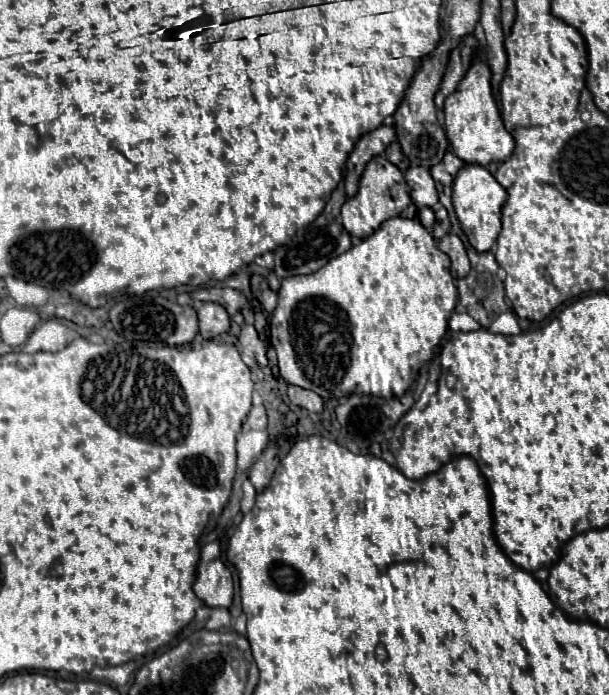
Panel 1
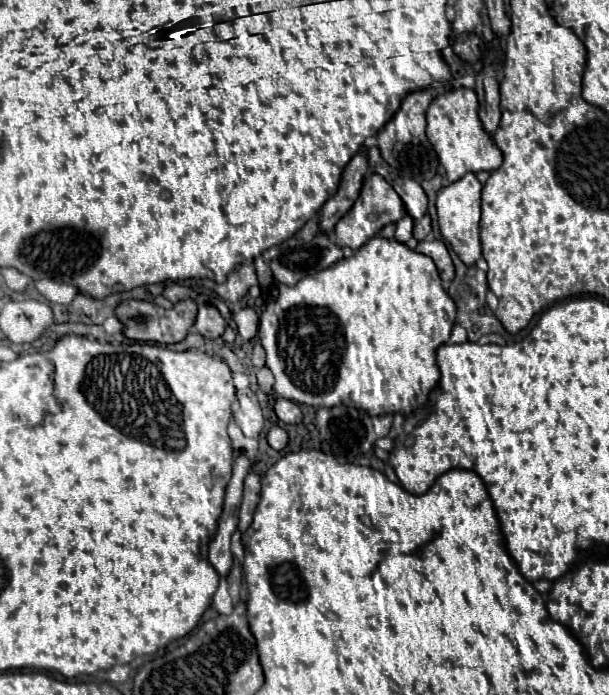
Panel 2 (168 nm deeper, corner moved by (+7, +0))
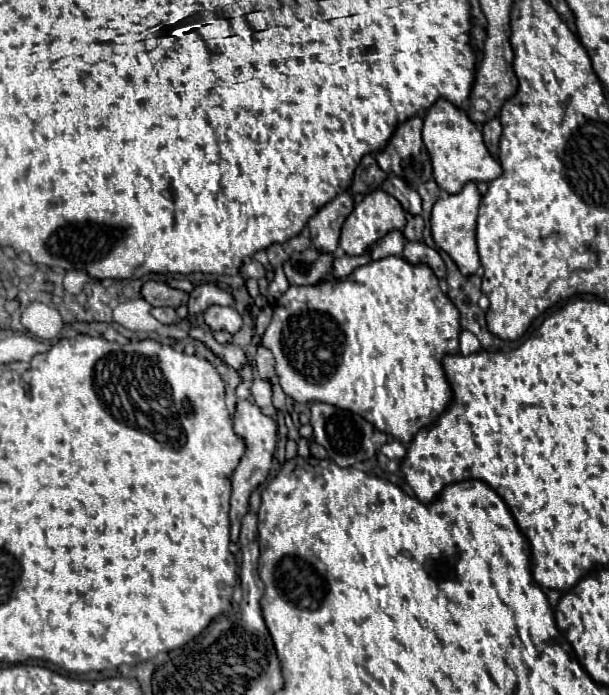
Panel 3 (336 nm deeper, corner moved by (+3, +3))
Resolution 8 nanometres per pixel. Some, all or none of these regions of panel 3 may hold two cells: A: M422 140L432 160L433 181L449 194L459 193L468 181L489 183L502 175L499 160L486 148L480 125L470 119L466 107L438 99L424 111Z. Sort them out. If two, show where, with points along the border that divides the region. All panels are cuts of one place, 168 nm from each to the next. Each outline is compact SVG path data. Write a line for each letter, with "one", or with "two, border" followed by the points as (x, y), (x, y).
A: one

